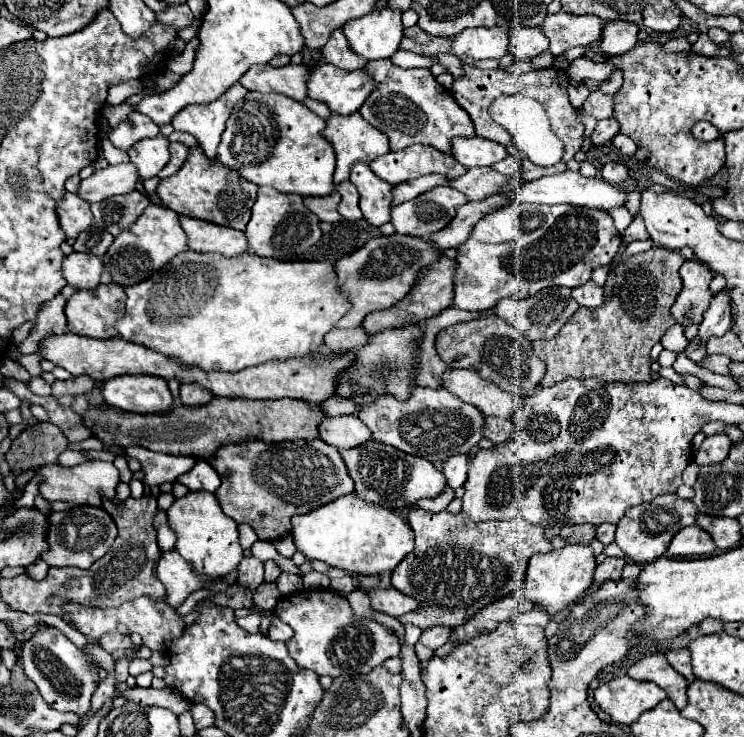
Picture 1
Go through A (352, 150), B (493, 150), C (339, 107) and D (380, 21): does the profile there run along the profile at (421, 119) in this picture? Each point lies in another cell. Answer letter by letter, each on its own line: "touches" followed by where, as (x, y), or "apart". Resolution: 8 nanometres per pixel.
A: touches (376, 128)
B: touches (459, 137)
C: touches (370, 90)
D: touches (378, 58)

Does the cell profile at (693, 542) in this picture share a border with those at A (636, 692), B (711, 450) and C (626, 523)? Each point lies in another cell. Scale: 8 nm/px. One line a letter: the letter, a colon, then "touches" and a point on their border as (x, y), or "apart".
A: apart
B: apart
C: touches (676, 534)

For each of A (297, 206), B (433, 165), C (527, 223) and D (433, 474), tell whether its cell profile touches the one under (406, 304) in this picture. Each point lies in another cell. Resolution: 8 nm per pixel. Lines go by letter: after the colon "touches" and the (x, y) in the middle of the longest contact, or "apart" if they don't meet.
A: apart
B: apart
C: touches (453, 281)
D: apart

